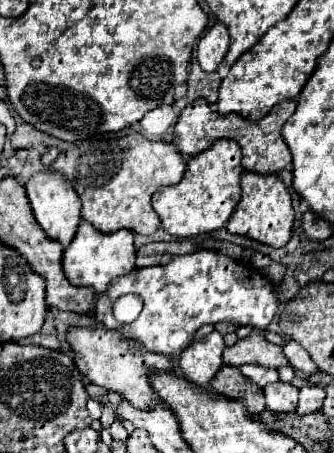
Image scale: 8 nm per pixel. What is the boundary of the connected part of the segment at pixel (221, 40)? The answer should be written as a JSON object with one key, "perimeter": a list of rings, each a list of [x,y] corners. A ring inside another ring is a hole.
{"perimeter":[[[216,22],[198,42],[198,64],[204,72],[214,72],[228,52],[230,36],[222,22]]]}

